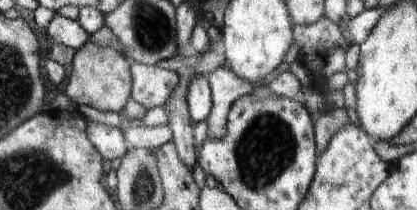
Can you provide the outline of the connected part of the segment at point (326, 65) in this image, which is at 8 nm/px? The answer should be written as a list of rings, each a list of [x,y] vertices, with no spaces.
[[[321,17],[319,21],[311,25],[294,25],[293,42],[299,47],[299,57],[307,67],[307,73],[311,77],[311,85],[302,89],[301,100],[309,114],[325,112],[326,98],[329,94],[327,81],[338,72],[346,71],[346,53],[352,45],[349,31],[343,27],[331,23],[327,17]]]

